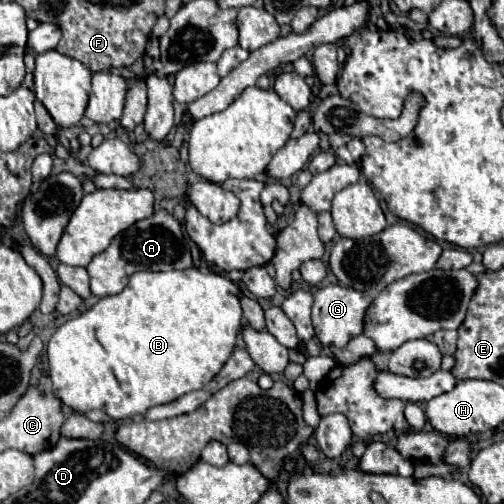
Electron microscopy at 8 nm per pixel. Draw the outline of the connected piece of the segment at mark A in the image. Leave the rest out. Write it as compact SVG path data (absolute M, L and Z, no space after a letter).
M157 210L151 218L139 220L125 232L117 234L109 244L109 248L89 262L87 272L91 276L91 294L97 298L105 298L111 294L119 294L129 282L131 274L139 270L185 270L185 268L193 268L193 260L189 246L183 238L181 224L167 210Z

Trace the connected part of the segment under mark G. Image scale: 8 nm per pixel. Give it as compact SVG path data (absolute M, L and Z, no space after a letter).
M331 284L321 288L315 294L313 304L313 326L319 342L323 346L337 346L343 348L351 338L359 336L365 326L365 312L373 304L373 298L367 292L357 292L353 288L343 288L339 284Z

